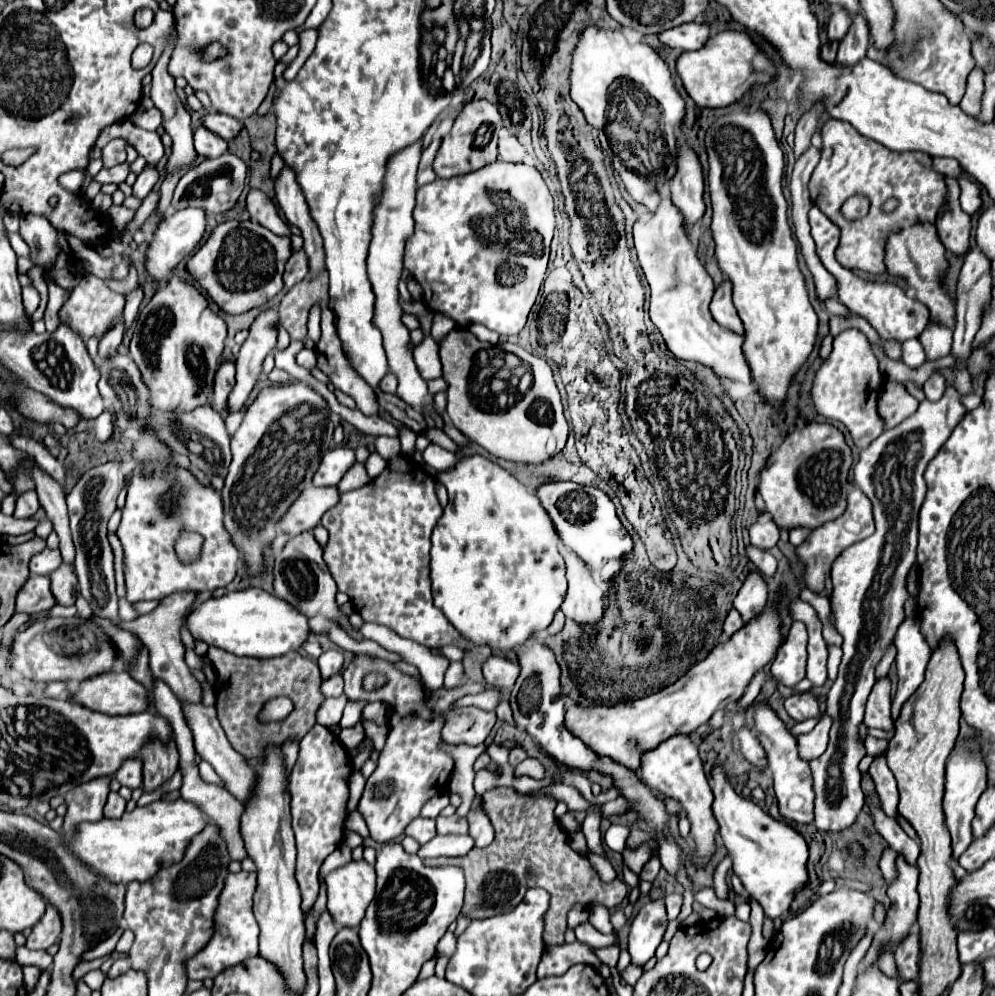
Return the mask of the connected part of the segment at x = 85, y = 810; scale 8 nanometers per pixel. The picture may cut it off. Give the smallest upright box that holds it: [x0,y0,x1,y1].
[63,777,111,833]

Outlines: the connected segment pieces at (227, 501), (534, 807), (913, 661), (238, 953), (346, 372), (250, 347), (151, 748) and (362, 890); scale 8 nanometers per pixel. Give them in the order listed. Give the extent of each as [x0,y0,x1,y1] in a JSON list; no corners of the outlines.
[[221,383,333,573],[423,787,629,945],[891,619,929,721],[187,873,259,979],[315,307,379,415],[229,307,279,417],[141,743,179,791],[327,859,375,927]]

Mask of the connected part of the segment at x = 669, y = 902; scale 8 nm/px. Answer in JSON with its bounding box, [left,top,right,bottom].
[665,893,683,921]

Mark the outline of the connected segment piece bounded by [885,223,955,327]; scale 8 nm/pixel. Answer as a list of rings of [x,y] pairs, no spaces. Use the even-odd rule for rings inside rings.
[[[917,223],[913,227],[905,227],[899,233],[893,233],[887,241],[885,263],[887,263],[887,271],[893,277],[903,277],[907,285],[917,291],[915,297],[929,309],[931,321],[945,323],[945,327],[955,327],[955,303],[943,287],[943,277],[949,263],[945,259],[945,247],[937,237],[935,225]]]

